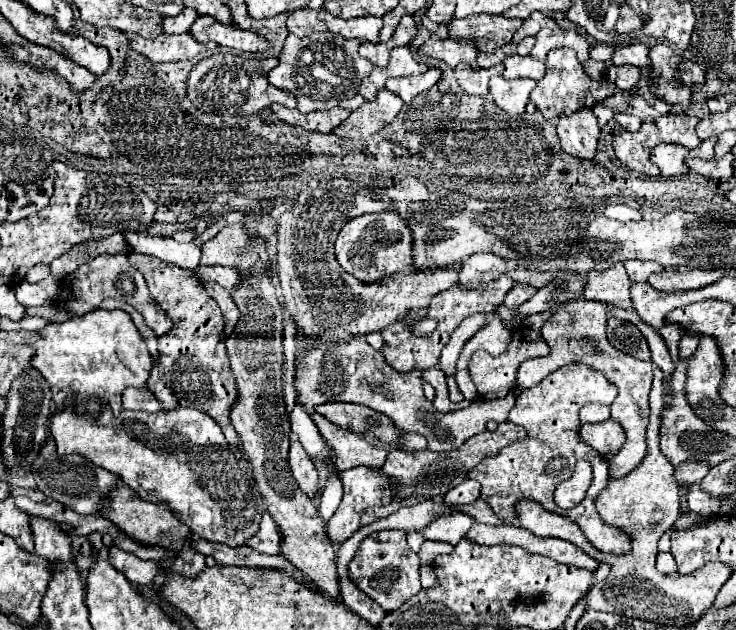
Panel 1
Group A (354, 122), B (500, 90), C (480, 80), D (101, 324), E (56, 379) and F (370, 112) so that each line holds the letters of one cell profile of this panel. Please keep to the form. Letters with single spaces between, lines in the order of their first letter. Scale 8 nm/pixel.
A F
B
C
D E

